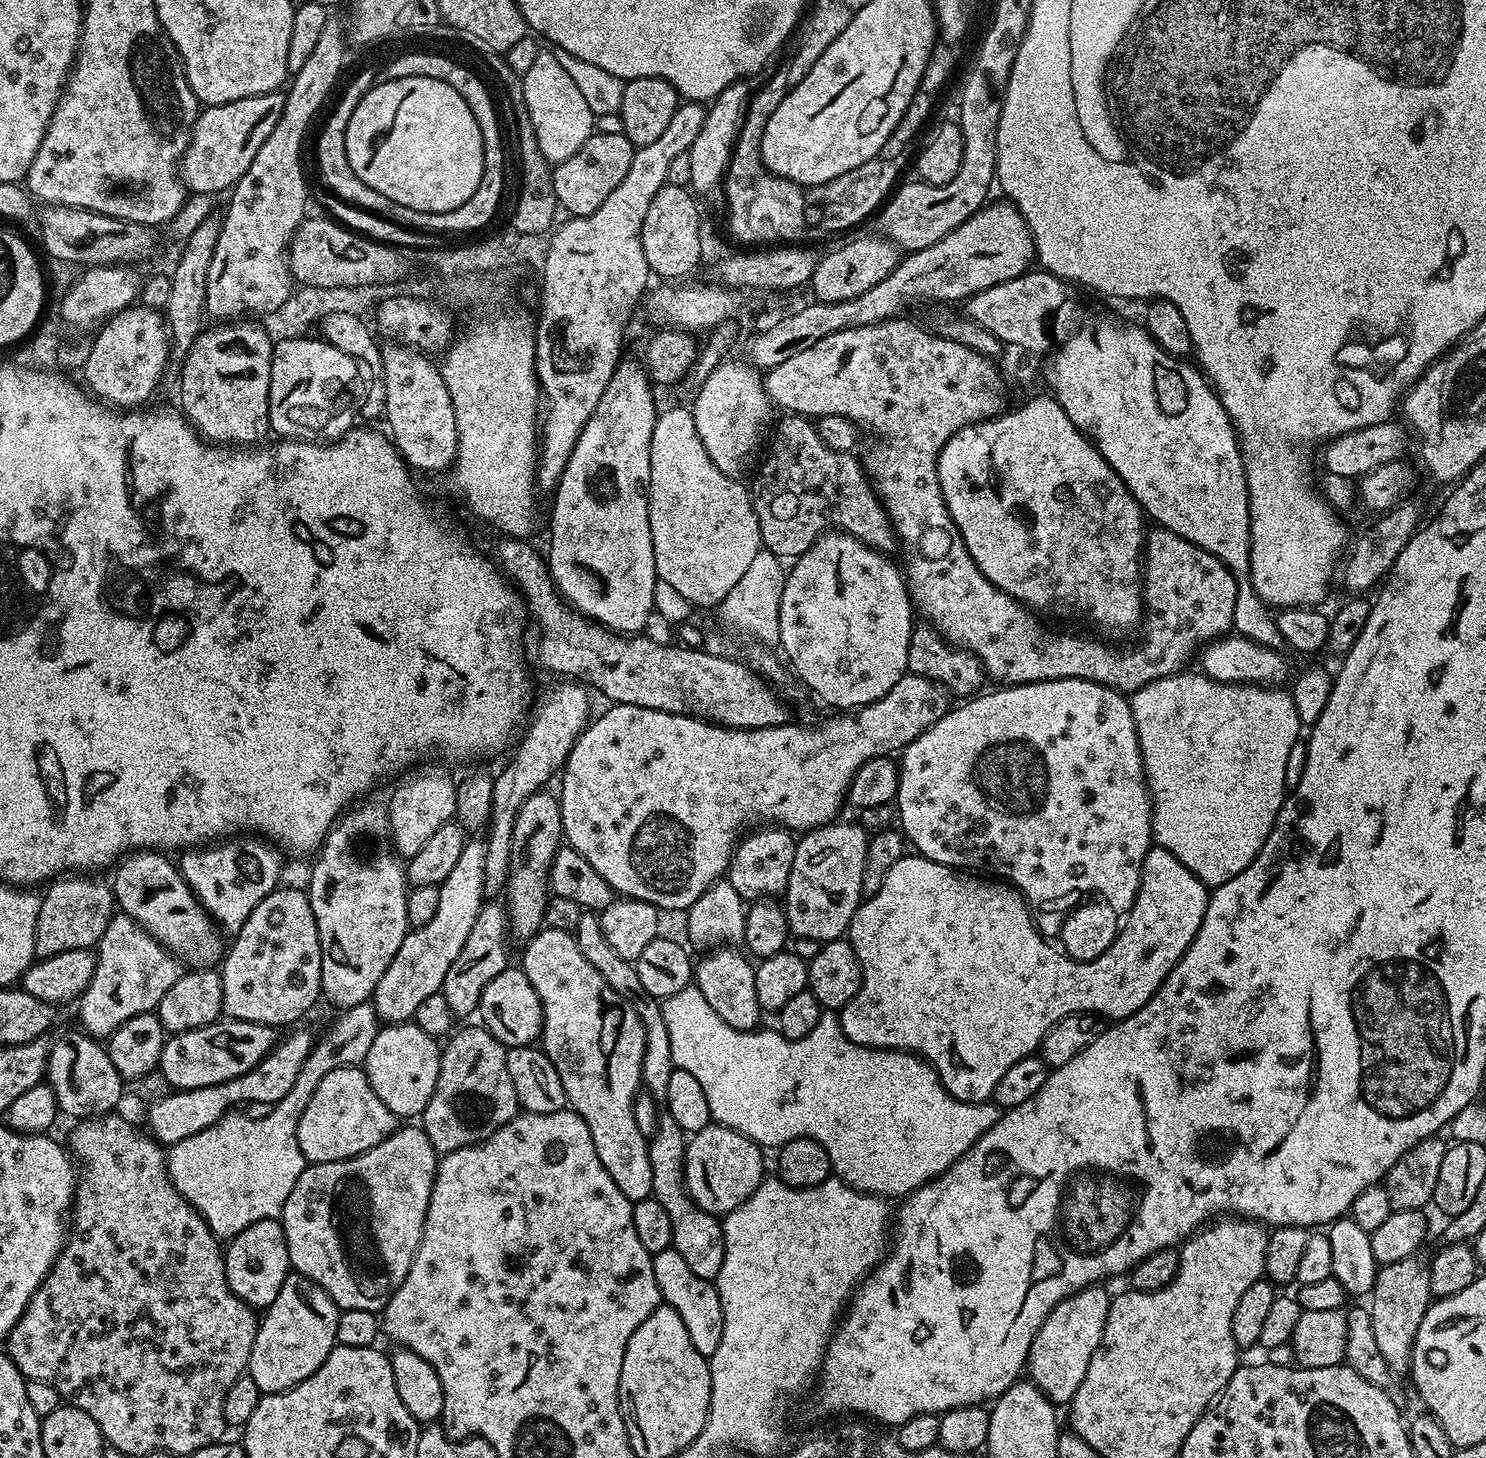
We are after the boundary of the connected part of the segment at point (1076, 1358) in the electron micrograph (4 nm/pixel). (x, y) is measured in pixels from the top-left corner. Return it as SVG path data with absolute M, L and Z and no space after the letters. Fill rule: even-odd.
M1104 1286L1084 1288L1054 1306L1046 1322L1042 1322L1028 1351L1026 1372L1027 1375L1032 1375L1029 1376L1031 1383L1042 1390L1042 1394L1053 1404L1067 1405L1074 1398L1078 1386L1082 1386L1082 1378L1086 1378L1090 1358L1094 1358L1094 1350L1098 1350L1100 1345L1106 1314L1111 1305L1110 1292Z

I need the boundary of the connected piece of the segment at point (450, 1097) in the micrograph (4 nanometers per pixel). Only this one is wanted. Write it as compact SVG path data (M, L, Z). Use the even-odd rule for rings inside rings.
M483 1026L464 1028L461 1032L453 1031L446 1043L440 1054L440 1073L434 1086L434 1094L422 1113L424 1133L426 1138L430 1138L437 1154L462 1150L471 1144L481 1144L483 1140L490 1138L490 1134L494 1134L518 1115L514 1082L510 1082L510 1070L506 1070L508 1048Z

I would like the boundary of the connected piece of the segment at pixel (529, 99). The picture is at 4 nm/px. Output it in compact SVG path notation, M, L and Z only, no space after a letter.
M541 49L537 61L530 66L522 82L530 120L543 156L551 164L565 161L571 154L577 153L586 138L596 130L594 113L551 49Z

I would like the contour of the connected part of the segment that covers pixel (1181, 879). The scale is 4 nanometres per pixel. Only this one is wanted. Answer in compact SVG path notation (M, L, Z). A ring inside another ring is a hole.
M1159 846L1149 847L1140 871L1140 889L1134 898L1132 909L1124 917L1122 927L1117 931L1114 939L1105 947L1108 949L1093 960L1071 960L1056 949L1059 947L1045 940L1040 929L1036 927L1028 901L1013 885L996 878L981 878L979 875L927 860L925 856L919 854L906 854L898 862L894 862L894 866L890 866L890 874L886 874L886 879L882 882L882 890L878 890L878 894L867 897L856 909L854 918L848 924L846 939L852 945L854 954L858 954L864 981L860 983L858 994L850 998L845 1008L839 1009L840 1025L846 1038L850 1038L855 1044L861 1044L867 1048L894 1048L919 1054L935 1068L942 1086L946 1086L951 1096L962 1102L987 1104L991 1101L994 1086L998 1086L1002 1074L1006 1074L1006 1070L1010 1070L1014 1062L1033 1055L1044 1041L1045 1034L1062 1018L1077 1014L1091 1014L1101 1018L1109 1016L1109 1021L1115 1022L1125 1020L1128 1016L1134 1015L1142 1006L1146 1006L1146 1002L1150 1002L1150 998L1162 986L1162 982L1170 974L1172 967L1184 957L1184 952L1194 942L1204 921L1209 895L1209 889L1203 882L1193 872L1186 870L1186 866L1182 866L1182 862L1178 862L1178 858L1170 854L1170 850Z

